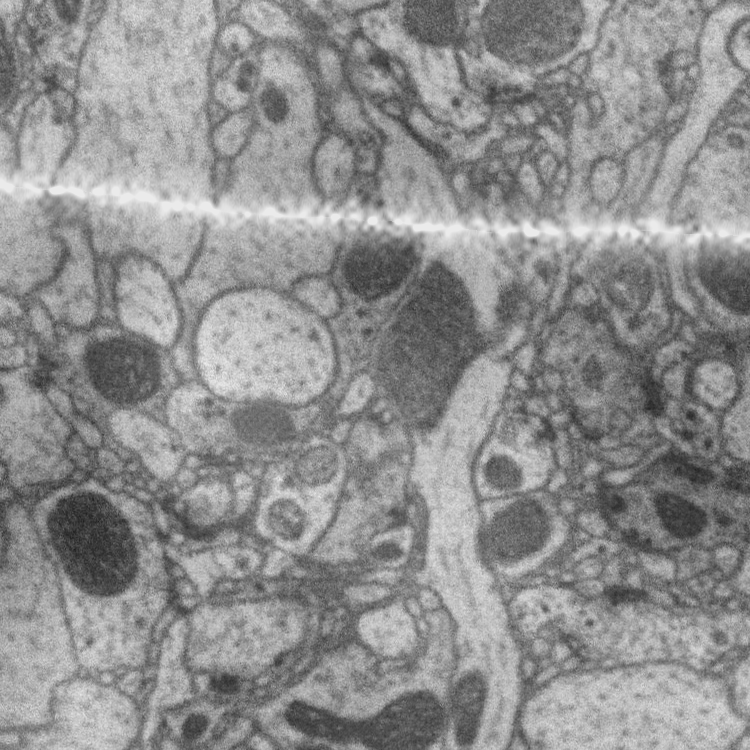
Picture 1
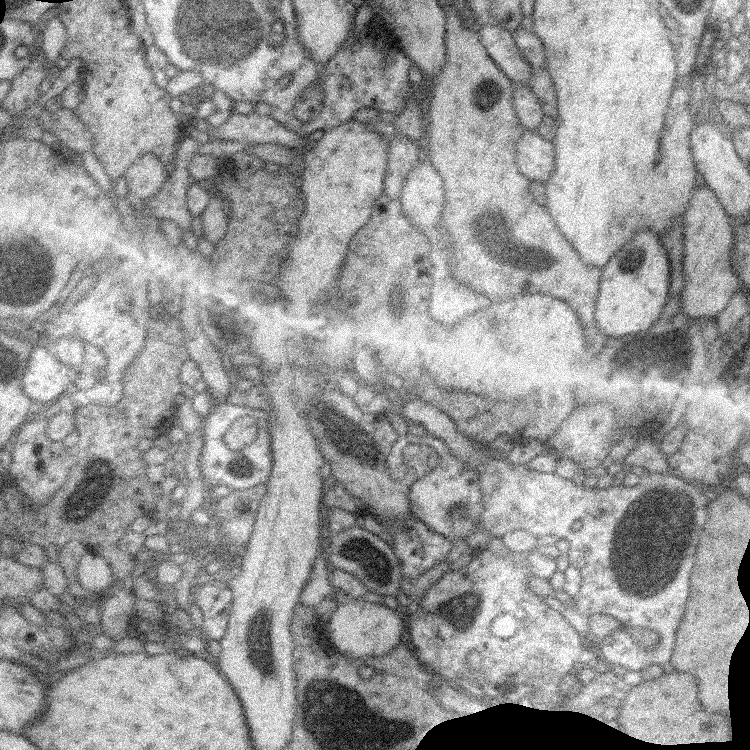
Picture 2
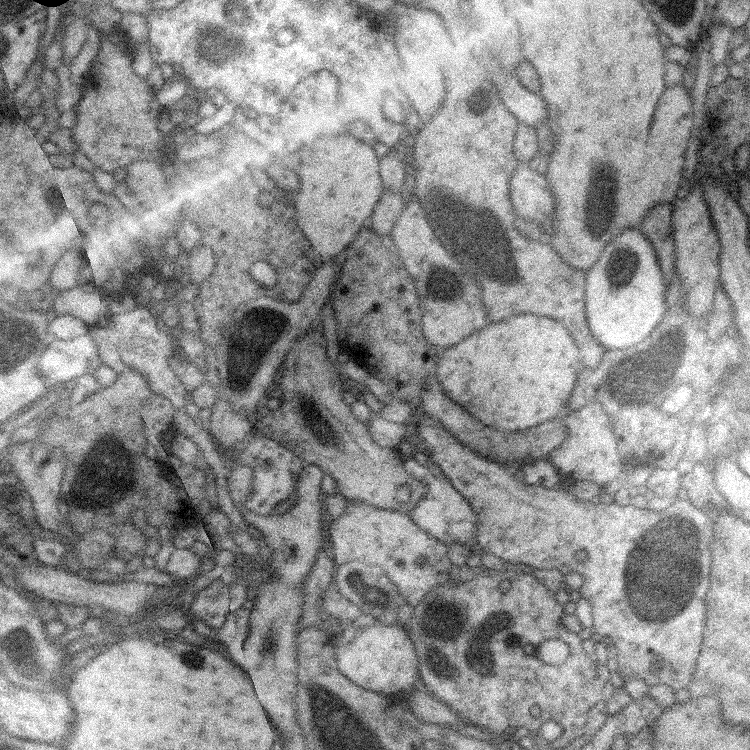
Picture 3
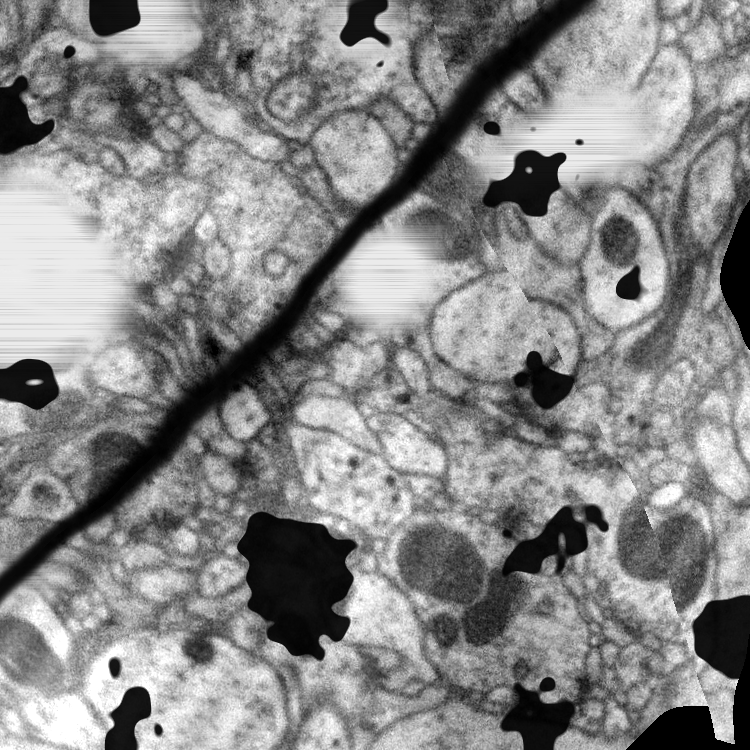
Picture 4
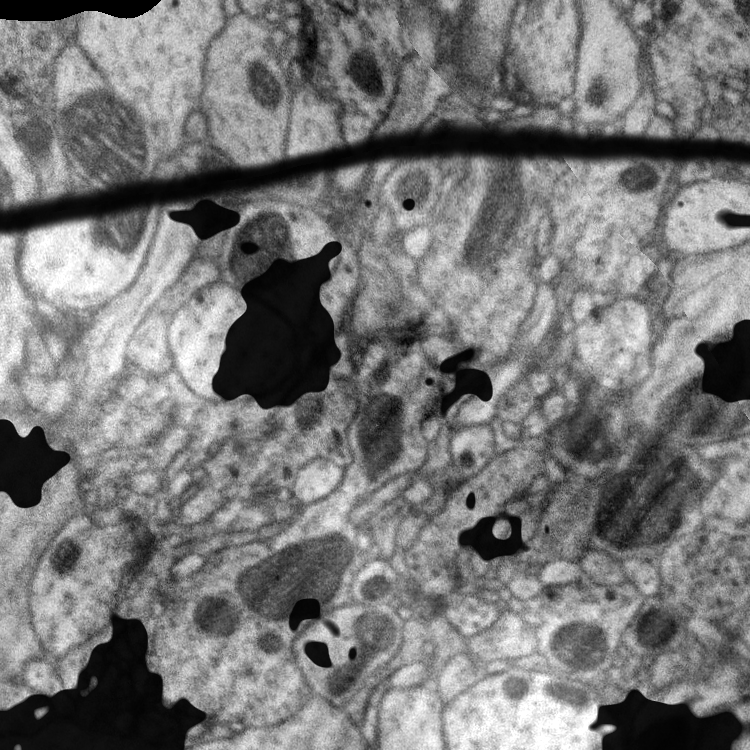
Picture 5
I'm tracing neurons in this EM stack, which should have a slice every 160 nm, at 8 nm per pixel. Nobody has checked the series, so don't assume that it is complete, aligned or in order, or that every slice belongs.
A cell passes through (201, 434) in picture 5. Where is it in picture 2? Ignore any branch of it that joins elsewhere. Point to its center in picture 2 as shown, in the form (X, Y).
(585, 438)

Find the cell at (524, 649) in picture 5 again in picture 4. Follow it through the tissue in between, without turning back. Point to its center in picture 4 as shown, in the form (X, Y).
(159, 586)

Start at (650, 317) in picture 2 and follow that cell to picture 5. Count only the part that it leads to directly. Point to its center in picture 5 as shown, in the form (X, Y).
(92, 235)

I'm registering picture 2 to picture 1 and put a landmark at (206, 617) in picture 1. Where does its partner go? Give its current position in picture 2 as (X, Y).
(540, 613)

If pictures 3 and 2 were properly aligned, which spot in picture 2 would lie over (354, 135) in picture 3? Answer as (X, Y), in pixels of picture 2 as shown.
(368, 118)

